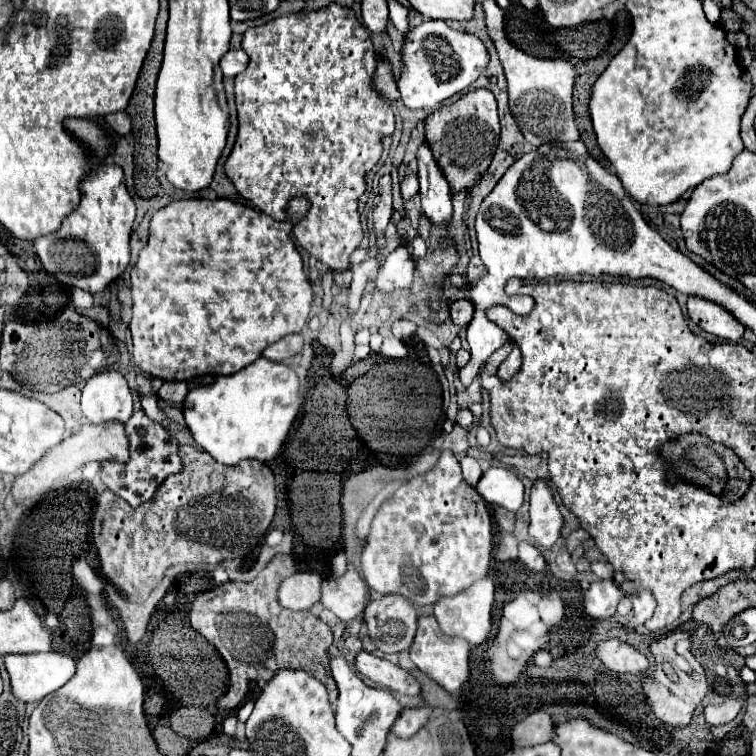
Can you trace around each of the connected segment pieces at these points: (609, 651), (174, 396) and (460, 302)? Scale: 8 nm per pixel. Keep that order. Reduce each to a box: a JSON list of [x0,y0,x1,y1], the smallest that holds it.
[[595,639,649,673],[159,381,189,403],[449,298,473,327]]

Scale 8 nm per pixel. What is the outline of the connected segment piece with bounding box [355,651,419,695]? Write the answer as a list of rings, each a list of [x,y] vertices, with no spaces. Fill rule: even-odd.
[[[361,651],[355,657],[355,669],[371,679],[373,683],[381,685],[381,687],[389,687],[391,691],[403,693],[403,695],[417,695],[419,693],[419,683],[407,673],[403,671],[399,665],[393,665],[387,659],[379,659],[373,653]]]

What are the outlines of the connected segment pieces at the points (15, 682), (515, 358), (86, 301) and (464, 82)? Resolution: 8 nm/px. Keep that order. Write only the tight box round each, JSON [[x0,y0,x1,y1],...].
[[5,653,77,703],[497,345,521,381],[71,287,93,309],[397,21,489,109]]

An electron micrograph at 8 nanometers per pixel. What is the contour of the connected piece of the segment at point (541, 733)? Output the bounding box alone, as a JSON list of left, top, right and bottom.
[511,713,553,747]

